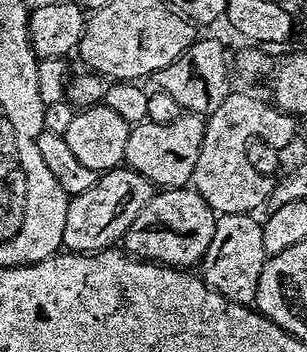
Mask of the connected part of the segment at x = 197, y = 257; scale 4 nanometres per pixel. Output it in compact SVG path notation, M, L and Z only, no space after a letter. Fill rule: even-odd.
M192 186L159 191L150 199L148 206L136 214L136 222L128 226L124 237L125 251L151 264L189 269L201 262L208 246L212 246L215 219L216 213Z

